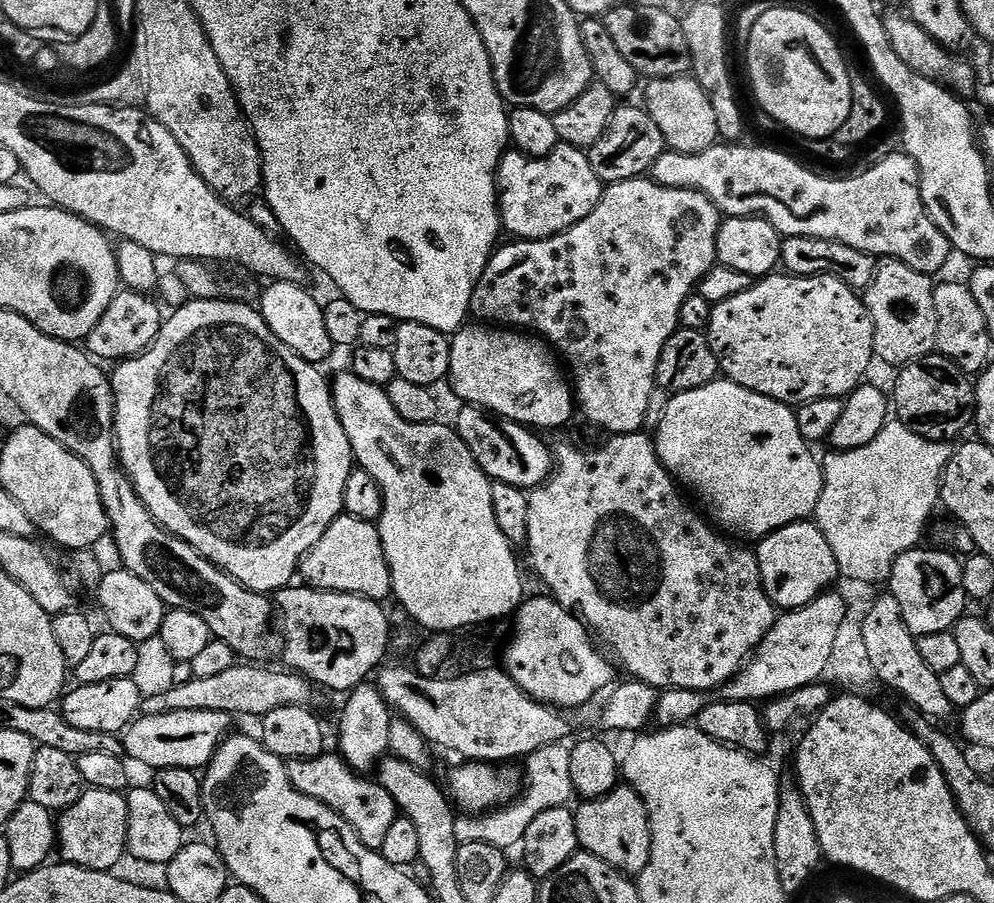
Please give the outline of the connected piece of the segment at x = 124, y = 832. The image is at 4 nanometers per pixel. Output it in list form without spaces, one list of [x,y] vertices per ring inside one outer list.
[[[85,787],[84,792],[72,806],[59,813],[56,826],[56,839],[58,841],[58,856],[65,864],[77,864],[90,870],[99,872],[113,871],[120,859],[125,859],[128,847],[128,797],[123,792],[98,790]]]

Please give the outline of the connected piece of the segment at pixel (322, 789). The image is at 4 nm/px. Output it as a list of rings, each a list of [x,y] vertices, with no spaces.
[[[332,750],[309,760],[289,760],[287,765],[290,782],[298,791],[330,806],[330,810],[334,810],[355,830],[367,848],[380,849],[382,838],[386,838],[398,815],[394,798],[390,798],[382,785],[367,775],[355,772],[343,756]]]

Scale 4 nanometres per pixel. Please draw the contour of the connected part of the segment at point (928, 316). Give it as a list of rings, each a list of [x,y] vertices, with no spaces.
[[[888,260],[876,270],[874,282],[862,299],[874,322],[874,353],[877,361],[903,366],[936,352],[938,314],[934,310],[934,280],[929,273],[906,266],[901,260]]]

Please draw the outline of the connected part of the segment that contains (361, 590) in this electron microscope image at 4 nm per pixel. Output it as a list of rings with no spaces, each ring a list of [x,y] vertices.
[[[347,514],[340,515],[330,530],[326,530],[326,534],[314,542],[312,549],[304,555],[298,576],[307,587],[323,592],[354,594],[381,602],[392,596],[390,566],[386,562],[379,527],[371,520]]]

